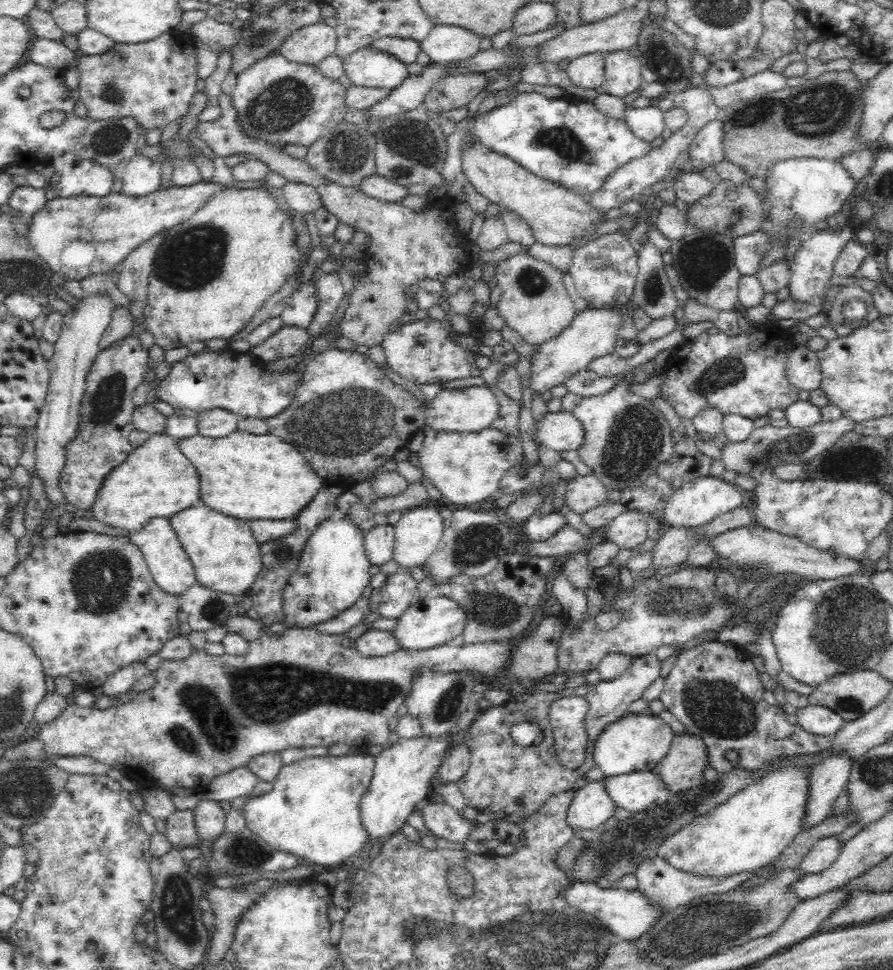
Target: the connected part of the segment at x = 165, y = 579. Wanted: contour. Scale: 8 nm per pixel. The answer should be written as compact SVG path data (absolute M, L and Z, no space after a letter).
M151 518L140 530L130 532L128 538L143 552L149 571L160 590L179 596L196 584L195 570L182 543L178 540L169 518Z

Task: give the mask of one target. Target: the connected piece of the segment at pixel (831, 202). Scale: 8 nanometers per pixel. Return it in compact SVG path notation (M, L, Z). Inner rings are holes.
M790 158L776 161L765 181L766 191L759 196L768 206L770 218L766 220L768 224L762 228L762 232L769 234L770 240L774 234L790 227L792 219L812 225L826 219L831 220L840 212L857 183L840 162L824 158Z

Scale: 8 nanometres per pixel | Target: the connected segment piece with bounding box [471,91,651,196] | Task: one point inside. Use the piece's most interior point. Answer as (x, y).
(571, 143)

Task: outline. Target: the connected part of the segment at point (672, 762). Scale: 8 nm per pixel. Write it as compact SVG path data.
M686 730L673 738L668 754L652 773L658 775L672 793L679 793L702 784L704 770L710 766L706 744L702 738Z

